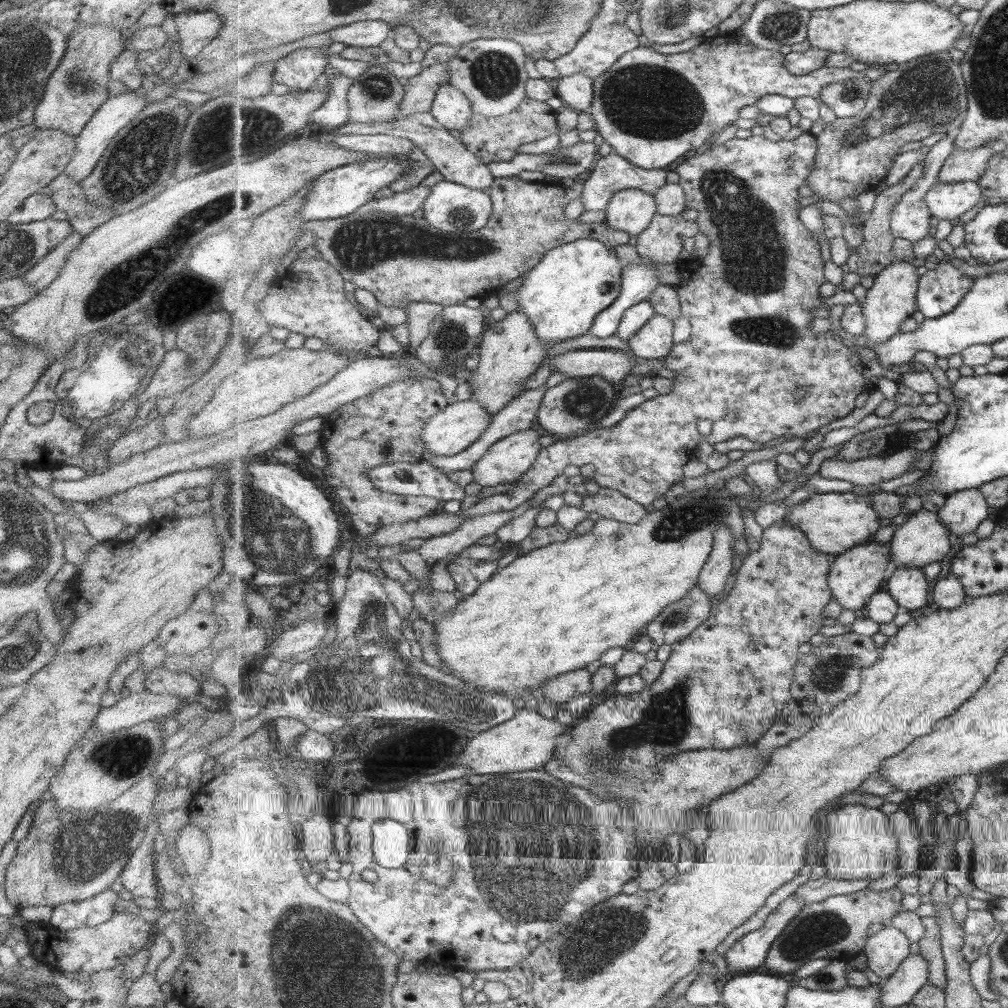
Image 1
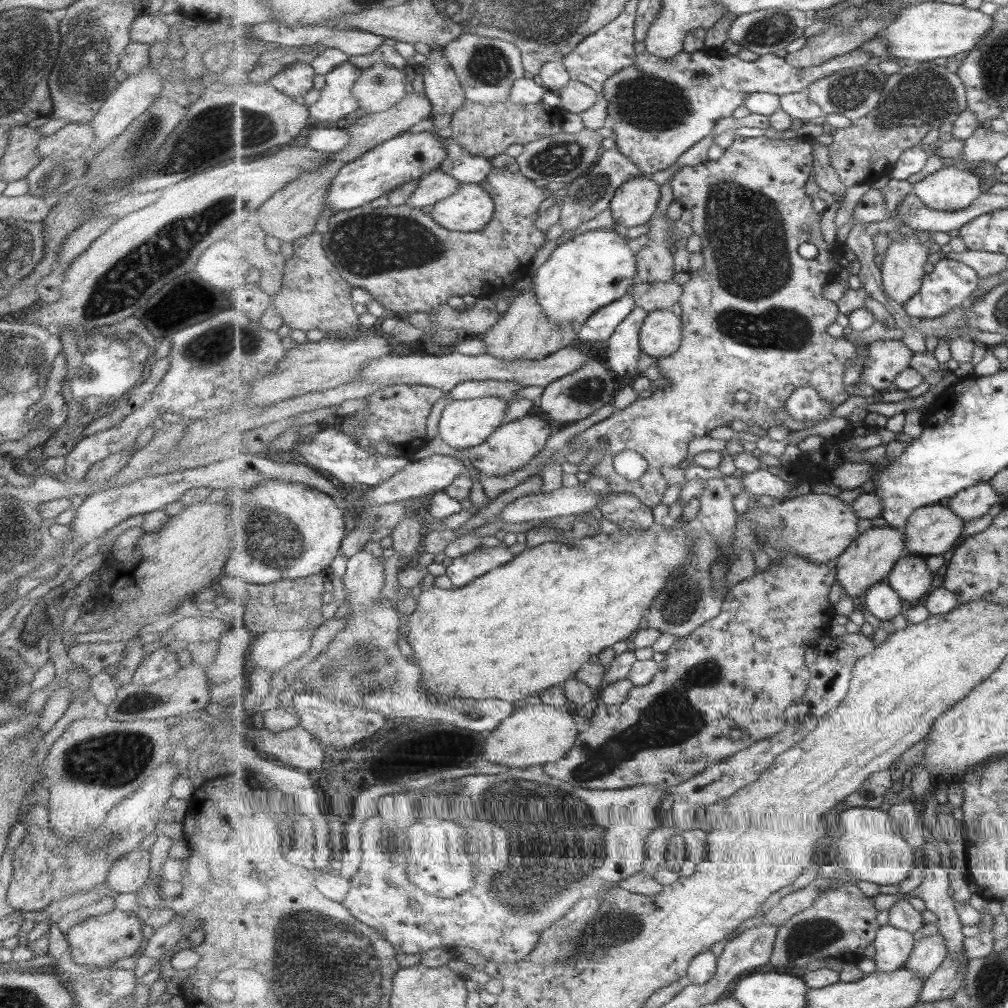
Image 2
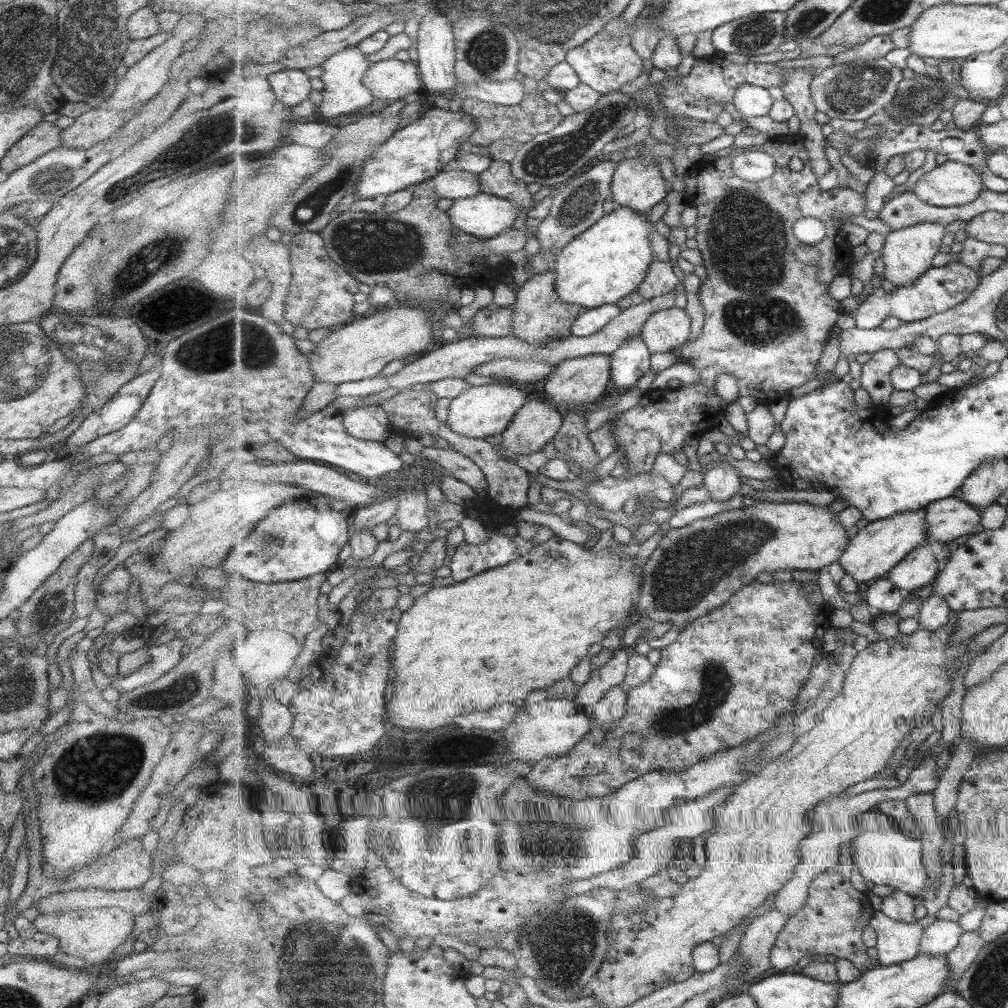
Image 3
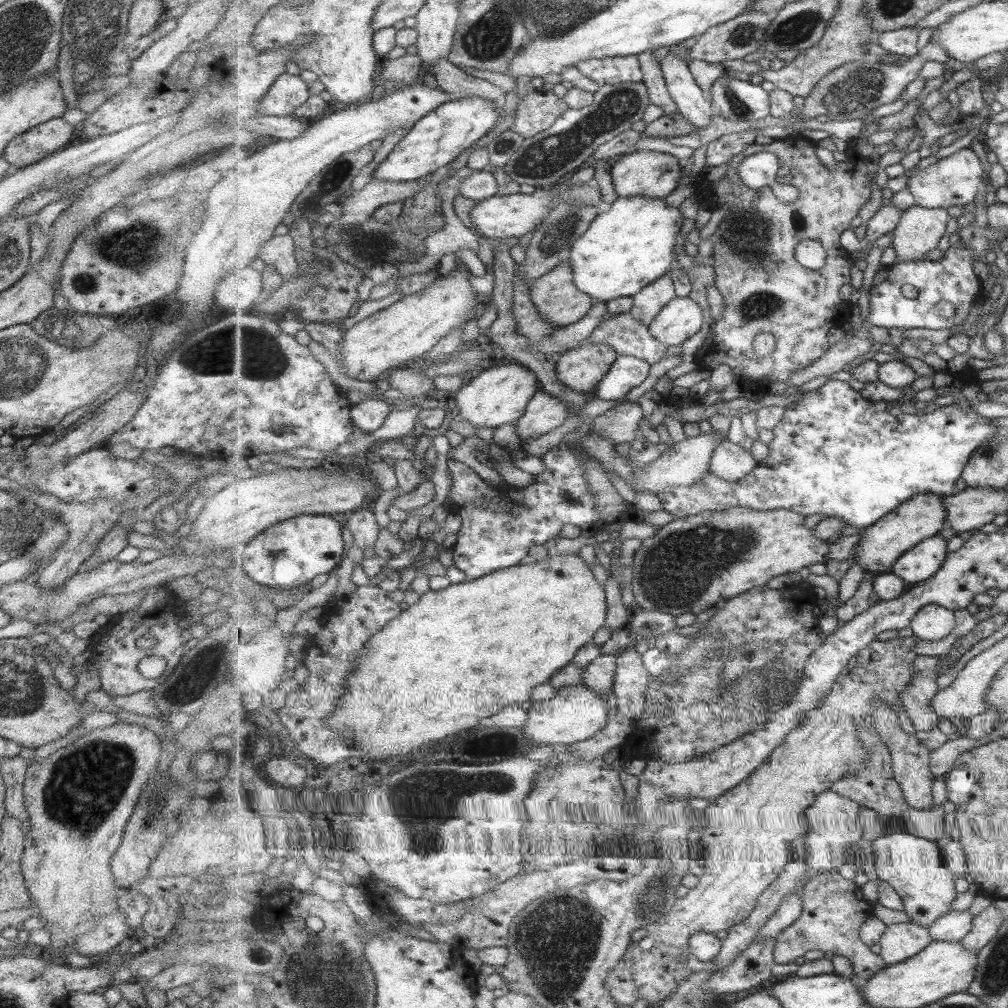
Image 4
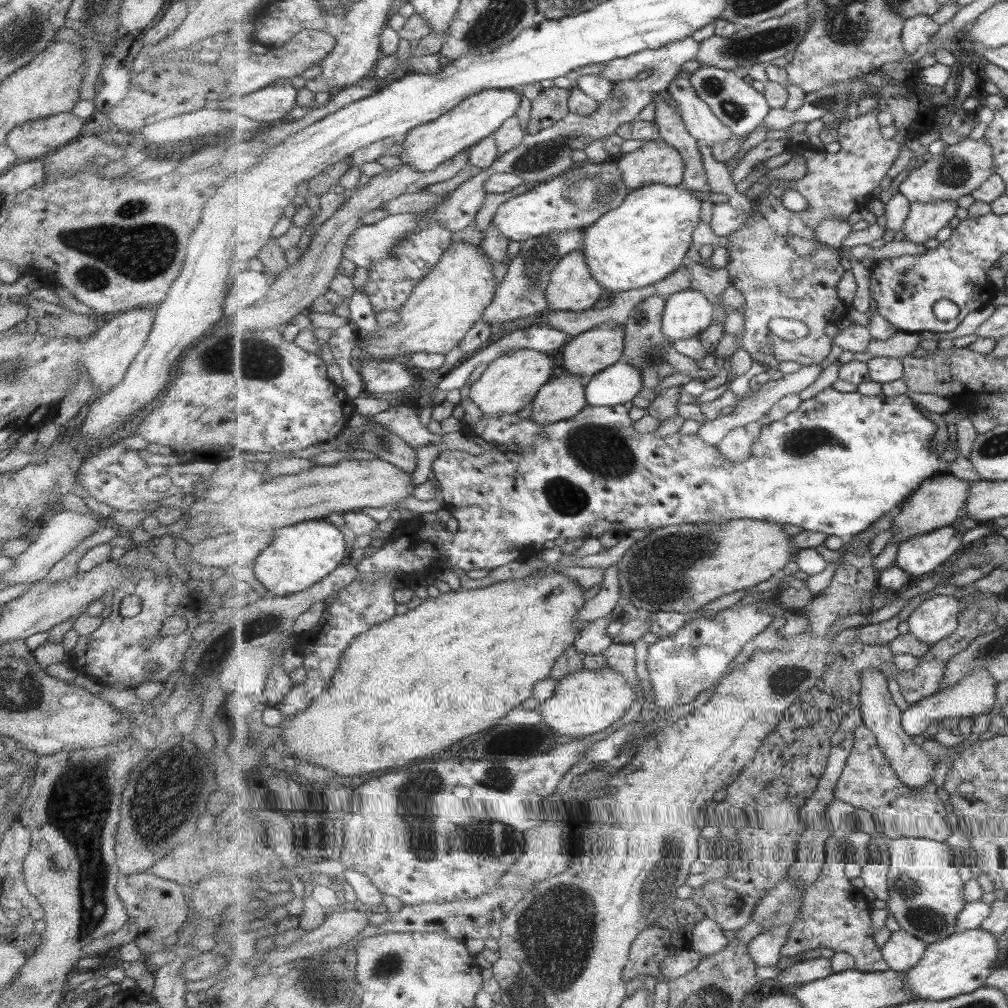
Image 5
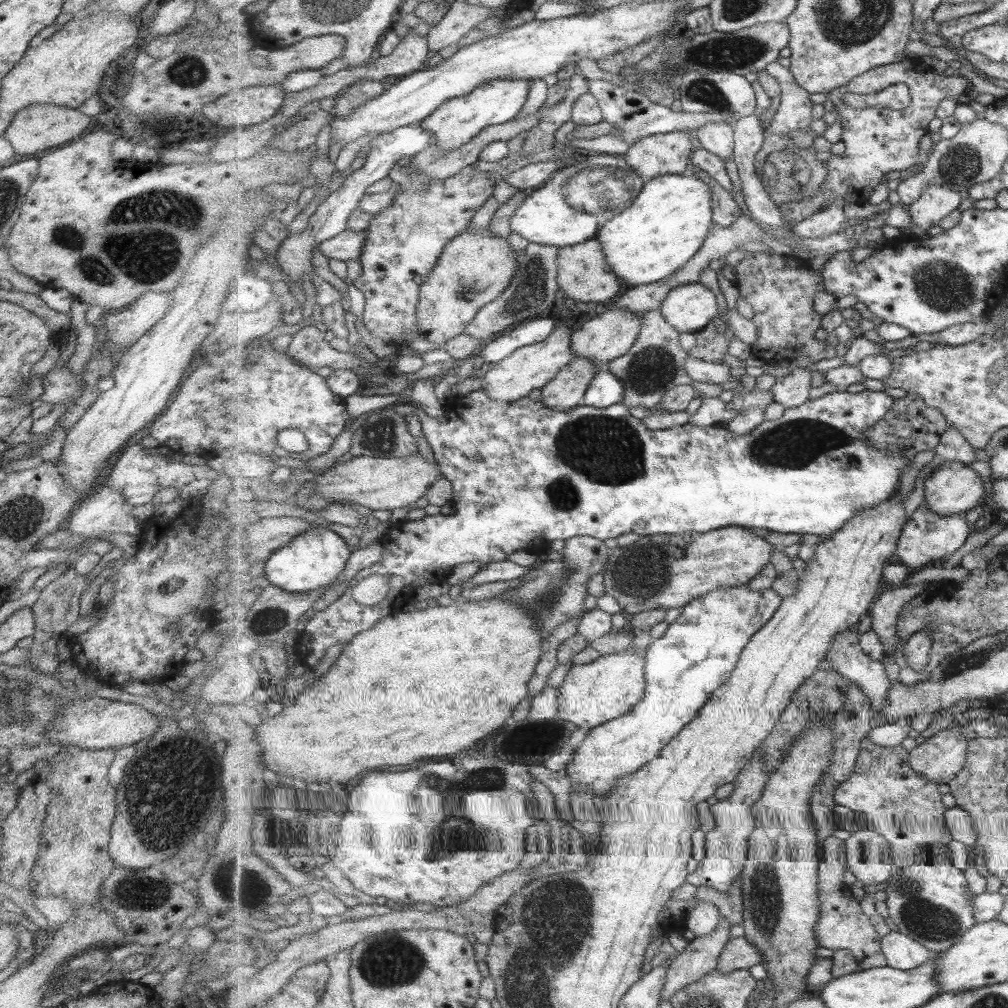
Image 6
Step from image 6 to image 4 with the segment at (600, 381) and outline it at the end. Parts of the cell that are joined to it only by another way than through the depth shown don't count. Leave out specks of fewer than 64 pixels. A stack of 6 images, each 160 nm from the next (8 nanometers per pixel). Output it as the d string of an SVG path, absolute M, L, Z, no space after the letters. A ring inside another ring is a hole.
M618 355L612 370L594 388L594 395L601 400L616 400L622 402L625 396L641 386L651 372L651 364L646 360L631 356Z

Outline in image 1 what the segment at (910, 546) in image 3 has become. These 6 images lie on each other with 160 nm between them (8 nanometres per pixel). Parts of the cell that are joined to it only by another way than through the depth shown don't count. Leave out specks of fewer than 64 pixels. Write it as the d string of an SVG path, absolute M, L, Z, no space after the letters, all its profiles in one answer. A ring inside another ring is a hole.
M877 539L855 545L851 550L837 556L828 577L834 597L844 609L852 611L866 607L869 599L879 592L881 584L887 578L887 566L891 564L892 548L890 544L879 542Z

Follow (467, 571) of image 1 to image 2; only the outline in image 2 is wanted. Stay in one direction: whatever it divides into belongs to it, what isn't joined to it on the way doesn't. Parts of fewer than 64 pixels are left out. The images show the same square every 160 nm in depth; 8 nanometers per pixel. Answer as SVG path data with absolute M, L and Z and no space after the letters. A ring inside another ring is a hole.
M504 543L493 548L479 546L470 553L453 559L446 569L445 577L450 581L451 587L458 589L513 559L513 552Z

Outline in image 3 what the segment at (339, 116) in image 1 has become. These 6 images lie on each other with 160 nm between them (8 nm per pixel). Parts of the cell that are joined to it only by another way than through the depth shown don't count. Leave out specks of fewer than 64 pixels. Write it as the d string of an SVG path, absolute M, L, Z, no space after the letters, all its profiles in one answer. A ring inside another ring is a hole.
M357 46L341 49L337 51L337 54L331 55L323 64L320 64L324 68L324 73L321 76L324 87L321 92L323 101L317 109L318 116L333 118L333 116L341 116L341 114L351 114L358 108L371 106L375 95L363 84L363 76L371 69L372 65L373 62L370 61L369 55Z

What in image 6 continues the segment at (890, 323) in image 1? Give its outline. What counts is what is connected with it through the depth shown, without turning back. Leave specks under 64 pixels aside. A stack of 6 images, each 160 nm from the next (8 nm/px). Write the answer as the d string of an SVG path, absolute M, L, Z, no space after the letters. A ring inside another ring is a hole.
M935 183L923 189L917 202L909 205L913 222L924 230L939 226L945 216L961 206L961 194L951 187Z

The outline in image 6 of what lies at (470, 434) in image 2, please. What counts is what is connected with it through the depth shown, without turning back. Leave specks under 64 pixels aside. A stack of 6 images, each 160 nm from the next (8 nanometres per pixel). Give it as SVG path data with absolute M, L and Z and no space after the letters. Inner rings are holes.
M558 320L548 339L518 348L511 356L493 364L491 370L482 378L482 388L494 399L515 402L531 394L533 388L542 389L548 386L577 356L572 347L573 333L568 320Z

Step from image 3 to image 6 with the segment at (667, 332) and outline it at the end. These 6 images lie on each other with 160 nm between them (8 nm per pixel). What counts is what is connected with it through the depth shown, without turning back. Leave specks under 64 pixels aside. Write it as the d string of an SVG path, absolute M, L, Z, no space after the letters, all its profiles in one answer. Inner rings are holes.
M701 283L679 286L667 296L660 310L681 333L698 333L719 316L717 296Z

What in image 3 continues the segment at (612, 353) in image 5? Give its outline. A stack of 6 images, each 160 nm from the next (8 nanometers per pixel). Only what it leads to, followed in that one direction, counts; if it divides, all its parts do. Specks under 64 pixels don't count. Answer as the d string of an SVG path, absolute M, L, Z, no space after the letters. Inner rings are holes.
M596 354L579 358L567 359L562 364L555 365L549 376L544 391L548 399L555 402L564 402L567 408L573 405L589 405L597 403L597 400L605 394L612 378L612 358L610 355Z

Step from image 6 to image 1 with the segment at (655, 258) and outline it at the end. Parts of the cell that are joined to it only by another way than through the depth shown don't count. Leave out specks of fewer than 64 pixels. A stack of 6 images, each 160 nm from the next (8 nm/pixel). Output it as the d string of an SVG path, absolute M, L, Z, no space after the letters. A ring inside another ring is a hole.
M583 238L555 248L531 272L517 290L519 311L532 320L536 333L551 346L583 336L599 314L621 297L625 264L599 240Z

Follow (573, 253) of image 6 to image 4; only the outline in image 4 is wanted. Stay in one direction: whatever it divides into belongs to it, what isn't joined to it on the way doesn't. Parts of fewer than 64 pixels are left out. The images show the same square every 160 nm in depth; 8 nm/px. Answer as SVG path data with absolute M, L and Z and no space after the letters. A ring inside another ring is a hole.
M566 261L557 266L557 269L545 275L545 277L537 280L535 287L531 290L533 304L539 308L541 316L546 321L551 321L554 324L554 330L579 322L582 318L589 315L589 311L593 309L595 300L589 294L581 292L575 285L576 280L575 274L573 274L573 266L571 266L569 261Z

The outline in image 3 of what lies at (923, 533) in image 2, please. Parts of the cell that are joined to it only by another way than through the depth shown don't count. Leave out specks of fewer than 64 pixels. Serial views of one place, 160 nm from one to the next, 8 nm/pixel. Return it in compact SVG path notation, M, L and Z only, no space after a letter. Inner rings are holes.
M949 497L932 502L926 510L928 516L928 538L925 545L931 544L935 548L941 547L942 544L949 545L951 540L955 540L959 536L975 533L973 528L981 522L981 514L983 512L973 508L971 503L965 502L963 498L958 497Z

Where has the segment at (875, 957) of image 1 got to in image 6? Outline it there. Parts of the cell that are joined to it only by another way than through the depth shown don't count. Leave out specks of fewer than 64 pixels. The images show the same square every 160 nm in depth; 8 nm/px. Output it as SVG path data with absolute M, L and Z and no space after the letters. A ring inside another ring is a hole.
M899 930L890 931L882 937L882 949L888 958L888 965L899 970L916 969L937 955Z

